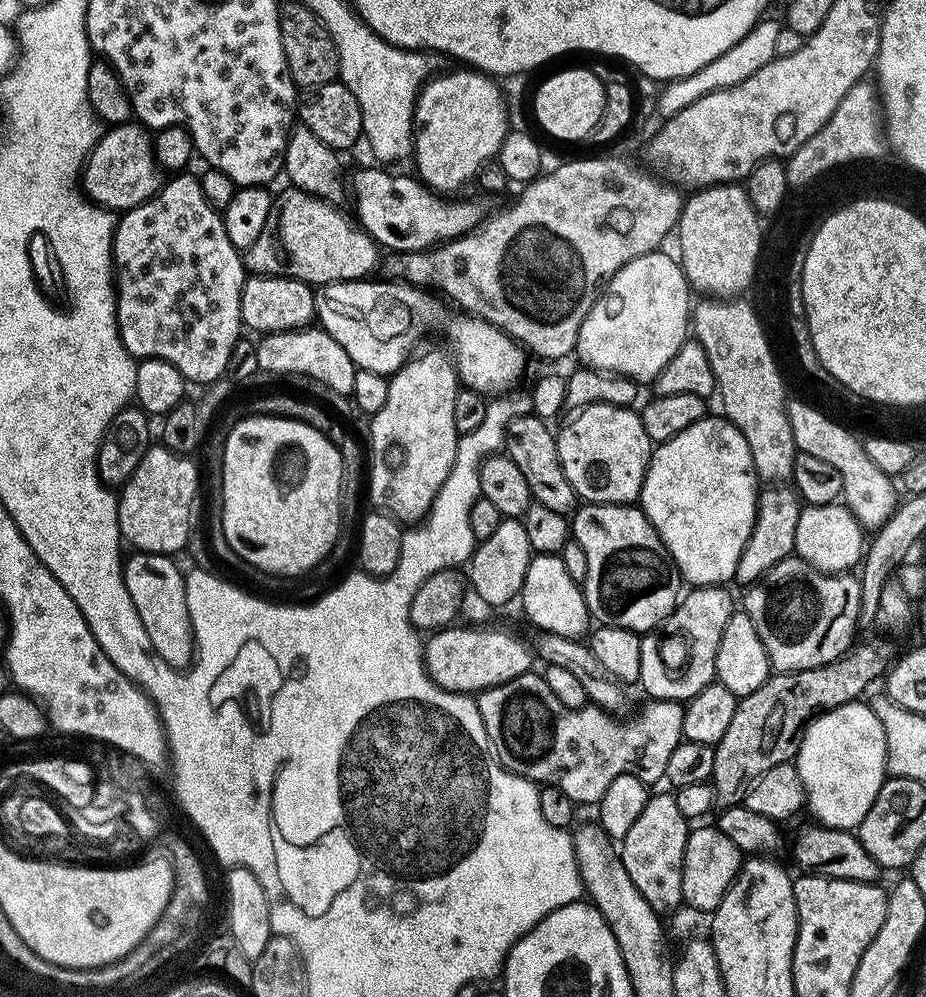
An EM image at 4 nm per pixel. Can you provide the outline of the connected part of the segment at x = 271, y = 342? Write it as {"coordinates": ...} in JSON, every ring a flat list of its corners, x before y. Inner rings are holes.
{"coordinates":[[309,326,294,332,273,332,256,344,260,368,265,372,289,372,292,376,309,376,320,384,325,384,332,392,350,394,354,390,356,363,330,338,330,334,319,326]]}

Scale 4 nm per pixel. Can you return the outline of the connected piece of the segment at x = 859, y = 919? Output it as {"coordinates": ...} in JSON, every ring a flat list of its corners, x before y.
{"coordinates":[[800,874,793,879,794,898,796,899,796,949,792,955,792,968,800,968,800,964,816,964,820,960,820,968,824,972,832,972,832,976,844,976,844,968,858,966,859,960,870,946,870,942,878,934,884,921,888,897,879,883,863,884,853,880,831,880,829,876]]}

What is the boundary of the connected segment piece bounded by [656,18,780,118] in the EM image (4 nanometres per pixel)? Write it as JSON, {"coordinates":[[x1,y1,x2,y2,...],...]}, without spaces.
{"coordinates":[[761,18,744,35,743,39,734,46,730,46,730,50,726,50,718,58,714,58,714,62,702,66,702,70,684,76,681,80,667,81,661,87,664,89,661,90,660,97,656,100,656,112,660,118,678,114,678,110,686,110,686,106,690,106,690,102,698,102,698,98,702,98,706,94,729,88,746,78,750,78,750,74,762,70,762,66,766,66,771,60,775,60,778,55,776,47,780,44,780,24,776,20,768,19]]}

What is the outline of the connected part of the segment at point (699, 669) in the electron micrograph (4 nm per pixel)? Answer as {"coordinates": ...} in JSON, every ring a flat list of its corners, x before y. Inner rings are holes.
{"coordinates":[[696,586,688,590,692,592,685,591,680,603,664,621,661,636,640,636,642,666,638,684,644,687,645,697,687,702,716,680,718,642,722,642,722,630,726,630,726,622,734,611,728,590,724,586]]}

